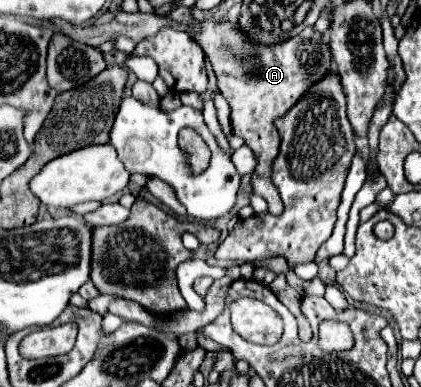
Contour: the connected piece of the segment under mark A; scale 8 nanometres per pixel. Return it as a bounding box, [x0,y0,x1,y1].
[191,22,333,214]

